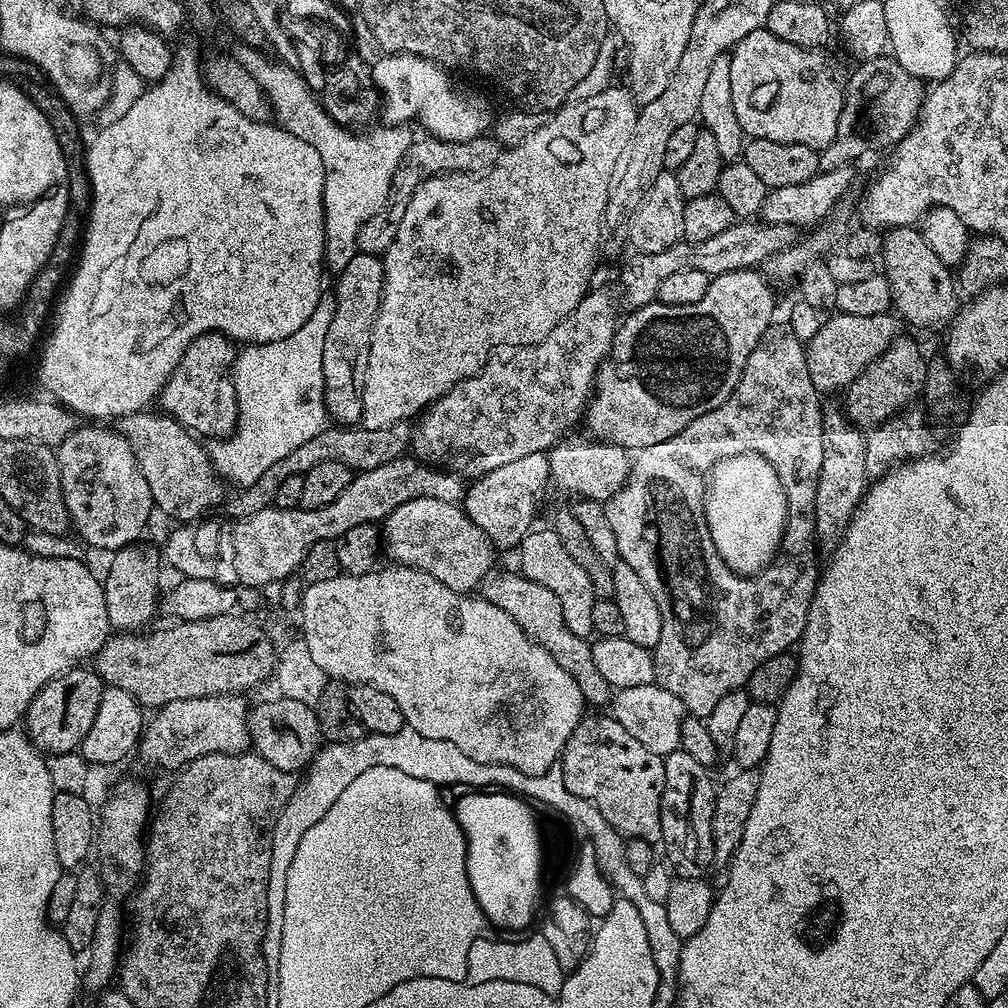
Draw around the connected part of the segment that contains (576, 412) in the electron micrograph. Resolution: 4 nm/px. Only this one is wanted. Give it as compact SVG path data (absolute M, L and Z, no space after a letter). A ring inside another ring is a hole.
M597 290L589 291L588 295L582 298L582 302L578 302L576 309L572 311L567 318L563 319L558 326L554 326L554 329L542 342L524 347L504 347L499 349L496 353L488 357L487 362L480 368L479 372L476 372L468 379L460 380L450 391L444 393L444 395L440 396L439 399L429 405L428 408L419 415L417 422L412 427L411 440L409 442L411 455L421 462L438 464L442 462L440 460L450 455L451 452L471 452L472 455L477 457L477 469L475 471L483 474L492 469L497 469L499 466L504 466L509 462L514 462L515 459L526 458L529 454L545 453L549 448L552 448L557 441L563 439L563 436L573 429L571 427L579 418L581 421L581 418L585 415L588 401L594 392L596 372L600 369L600 363L608 357L608 352L612 349L612 343L616 337L618 327L618 316L616 320L616 300L608 292L596 291Z

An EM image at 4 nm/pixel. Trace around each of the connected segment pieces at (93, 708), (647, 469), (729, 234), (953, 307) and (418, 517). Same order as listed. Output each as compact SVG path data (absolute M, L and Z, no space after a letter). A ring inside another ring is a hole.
M88 666L69 668L60 676L54 677L28 704L26 713L26 735L34 747L48 756L75 752L82 738L90 731L94 723L94 714L98 714L98 702L105 690L105 683Z
M773 323L762 334L758 346L754 346L750 358L746 358L746 366L730 398L726 398L722 406L694 418L694 422L674 434L674 438L639 449L622 490L604 504L604 513L618 542L620 560L642 578L662 614L662 638L658 638L658 646L651 649L655 683L670 690L670 694L682 702L685 713L693 716L706 718L726 694L741 691L750 674L754 674L766 658L774 658L799 645L816 593L816 495L824 457L824 444L818 442L824 440L818 440L818 430L812 432L808 426L802 430L802 416L790 416L790 396L784 394L784 384L790 384L784 382L788 378L784 374L790 374L790 350L794 350L794 330L790 330L787 323ZM747 452L766 458L778 474L788 503L788 521L776 559L763 572L745 578L726 566L712 544L704 517L704 493L708 474L715 464L727 456Z
M737 222L722 230L722 234L717 234L715 238L706 238L706 242L683 239L661 253L633 255L633 260L620 272L620 288L624 291L625 302L629 304L627 307L635 310L656 300L658 286L662 286L663 280L670 274L679 274L681 270L702 270L702 274L711 278L731 272L754 270L766 262L770 255L791 247L797 239L797 229L790 224Z
M919 227L887 229L883 233L883 239L884 268L882 268L882 275L890 282L892 308L898 313L901 321L905 325L913 324L916 328L947 329L955 320L958 311L958 303L956 304L958 284L953 273L942 262L942 258L938 258L938 254L934 254L934 250L930 250L930 246L926 246L926 238Z
M414 498L410 502L402 502L402 506L398 506L389 516L385 516L382 521L382 548L384 552L385 550L388 551L389 557L387 559L389 561L401 564L407 568L422 570L426 574L438 578L438 582L442 582L442 586L448 586L450 590L461 594L472 594L479 589L484 577L493 571L494 564L492 564L492 559L498 555L497 549L490 542L490 538L486 534L482 534L482 530L478 530L478 526L474 526L474 522L470 522L470 518L464 513L463 507L459 503L442 502L442 498Z

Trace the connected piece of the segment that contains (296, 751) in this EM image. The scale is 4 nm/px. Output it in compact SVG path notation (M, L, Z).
M276 696L274 698L274 700L262 702L258 706L253 705L249 711L248 732L251 734L251 745L257 755L270 762L276 769L293 774L305 771L322 746L322 737L315 709L311 704L292 700L286 696Z

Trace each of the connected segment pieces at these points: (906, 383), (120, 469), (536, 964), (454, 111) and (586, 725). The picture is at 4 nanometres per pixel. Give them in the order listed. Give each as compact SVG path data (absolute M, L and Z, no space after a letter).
M907 334L897 336L880 359L875 360L853 384L848 385L848 418L857 428L871 430L887 422L890 417L901 415L909 406L915 405L912 403L916 399L921 399L926 372L926 356L920 353L919 346Z
M77 427L55 449L62 494L71 527L85 545L114 553L141 539L140 531L154 513L150 486L134 458L134 450L115 427Z
M534 932L534 935L514 942L498 940L498 938L481 938L473 941L467 955L469 959L467 974L470 982L498 982L501 980L510 982L514 986L537 988L542 990L542 994L559 997L566 972L558 964L558 958L540 932Z
M389 52L371 61L370 71L373 85L382 93L385 125L408 126L413 123L411 120L417 120L429 137L463 144L493 127L494 112L488 109L487 102L480 96L459 92L448 77L449 69L432 60L409 52Z
M610 714L583 717L574 733L565 737L560 759L563 784L566 790L589 801L612 829L627 839L649 840L653 844L661 841L661 796L665 789L665 764L663 757L651 753L642 742L623 729Z

